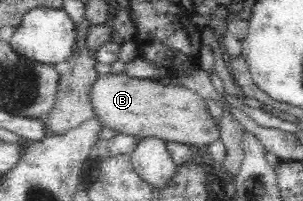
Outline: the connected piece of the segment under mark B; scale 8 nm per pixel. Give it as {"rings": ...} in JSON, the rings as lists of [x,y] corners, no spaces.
{"rings":[[[126,73],[98,75],[89,95],[95,116],[105,127],[129,136],[160,138],[166,142],[188,144],[194,148],[220,139],[220,129],[205,107],[205,99],[182,84],[163,85],[152,79],[134,78]]]}

